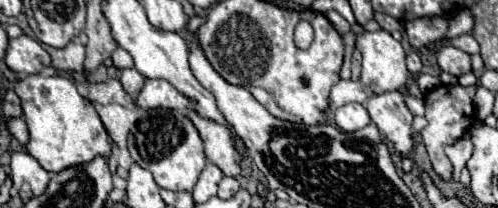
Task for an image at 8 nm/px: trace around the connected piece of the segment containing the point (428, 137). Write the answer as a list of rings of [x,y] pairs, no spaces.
[[[443,84],[443,86],[433,88],[429,94],[425,94],[427,126],[423,128],[421,136],[423,136],[423,144],[427,148],[427,154],[431,158],[433,170],[443,180],[451,180],[451,172],[453,172],[453,166],[443,152],[443,146],[453,144],[457,138],[465,136],[465,132],[473,126],[473,122],[475,122],[475,106],[473,106],[475,92],[477,92],[477,86],[461,86],[461,84],[445,86]]]

